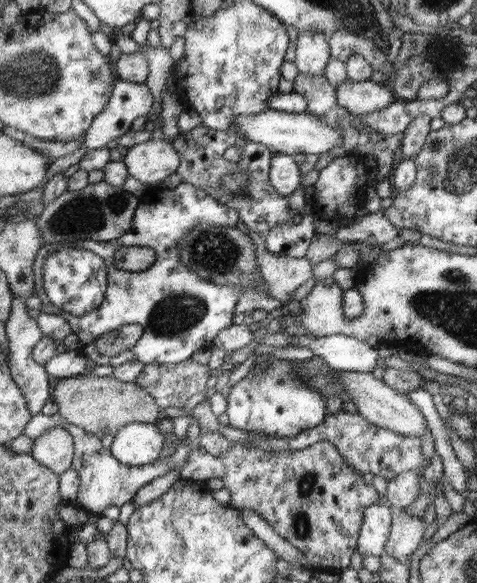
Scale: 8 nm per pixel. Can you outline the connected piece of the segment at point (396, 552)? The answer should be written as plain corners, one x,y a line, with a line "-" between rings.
404,507
394,508
391,532
384,552
397,560
406,561
419,554
425,534
422,517
403,513

